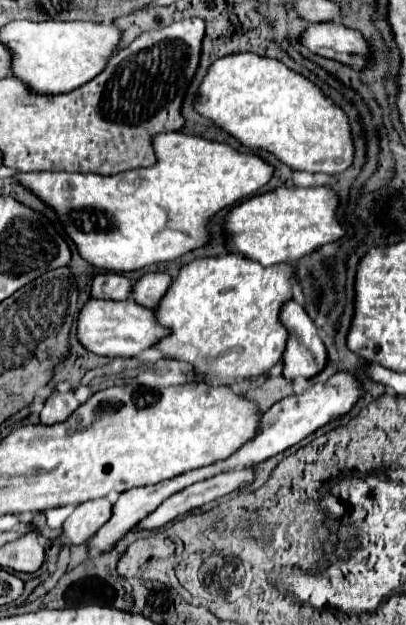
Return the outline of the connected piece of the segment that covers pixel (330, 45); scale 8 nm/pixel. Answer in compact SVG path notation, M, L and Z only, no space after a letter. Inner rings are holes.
M323 21L323 23L309 23L301 37L299 37L301 45L305 45L311 53L317 53L321 57L329 57L329 59L337 59L345 65L355 65L355 67L363 67L365 59L363 55L367 53L367 43L363 39L363 35L359 31L353 31L341 23L335 21Z

